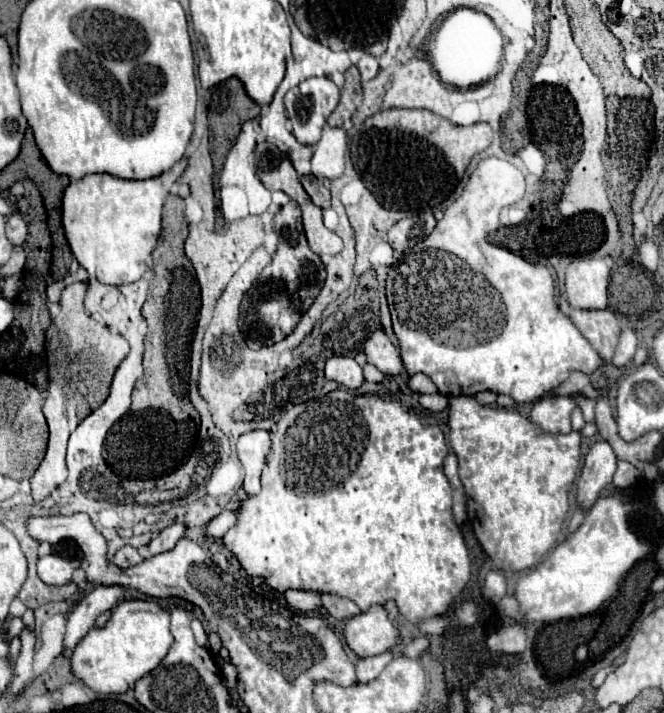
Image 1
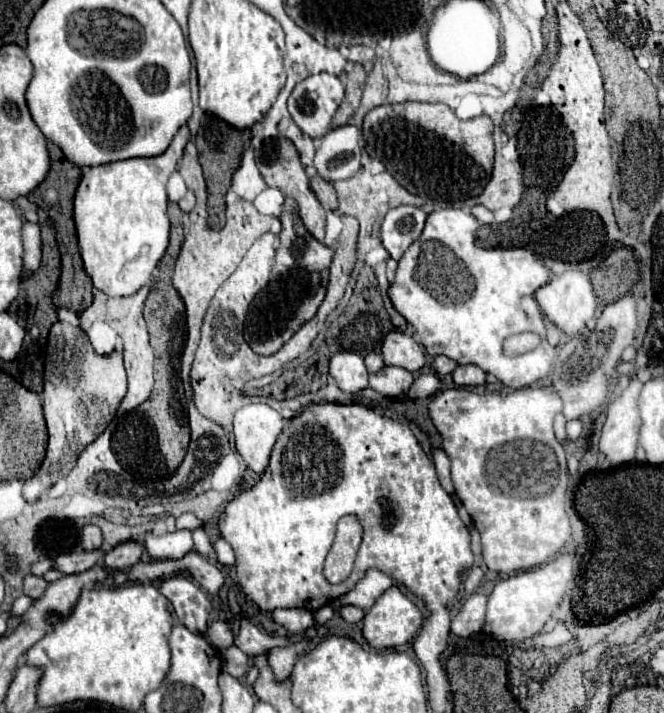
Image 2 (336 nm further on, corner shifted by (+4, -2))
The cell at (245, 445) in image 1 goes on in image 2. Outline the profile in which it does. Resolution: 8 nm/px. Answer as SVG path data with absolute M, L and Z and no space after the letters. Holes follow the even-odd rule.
M248 404L234 414L236 450L256 474L262 474L268 466L272 446L282 426L282 414L268 404Z

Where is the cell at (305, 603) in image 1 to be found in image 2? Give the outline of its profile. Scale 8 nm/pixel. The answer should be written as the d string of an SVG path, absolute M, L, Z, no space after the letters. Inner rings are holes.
M292 608L292 610L274 610L272 612L272 620L280 626L284 626L288 632L300 632L306 630L310 626L314 626L312 614L308 610L300 610L300 608Z

